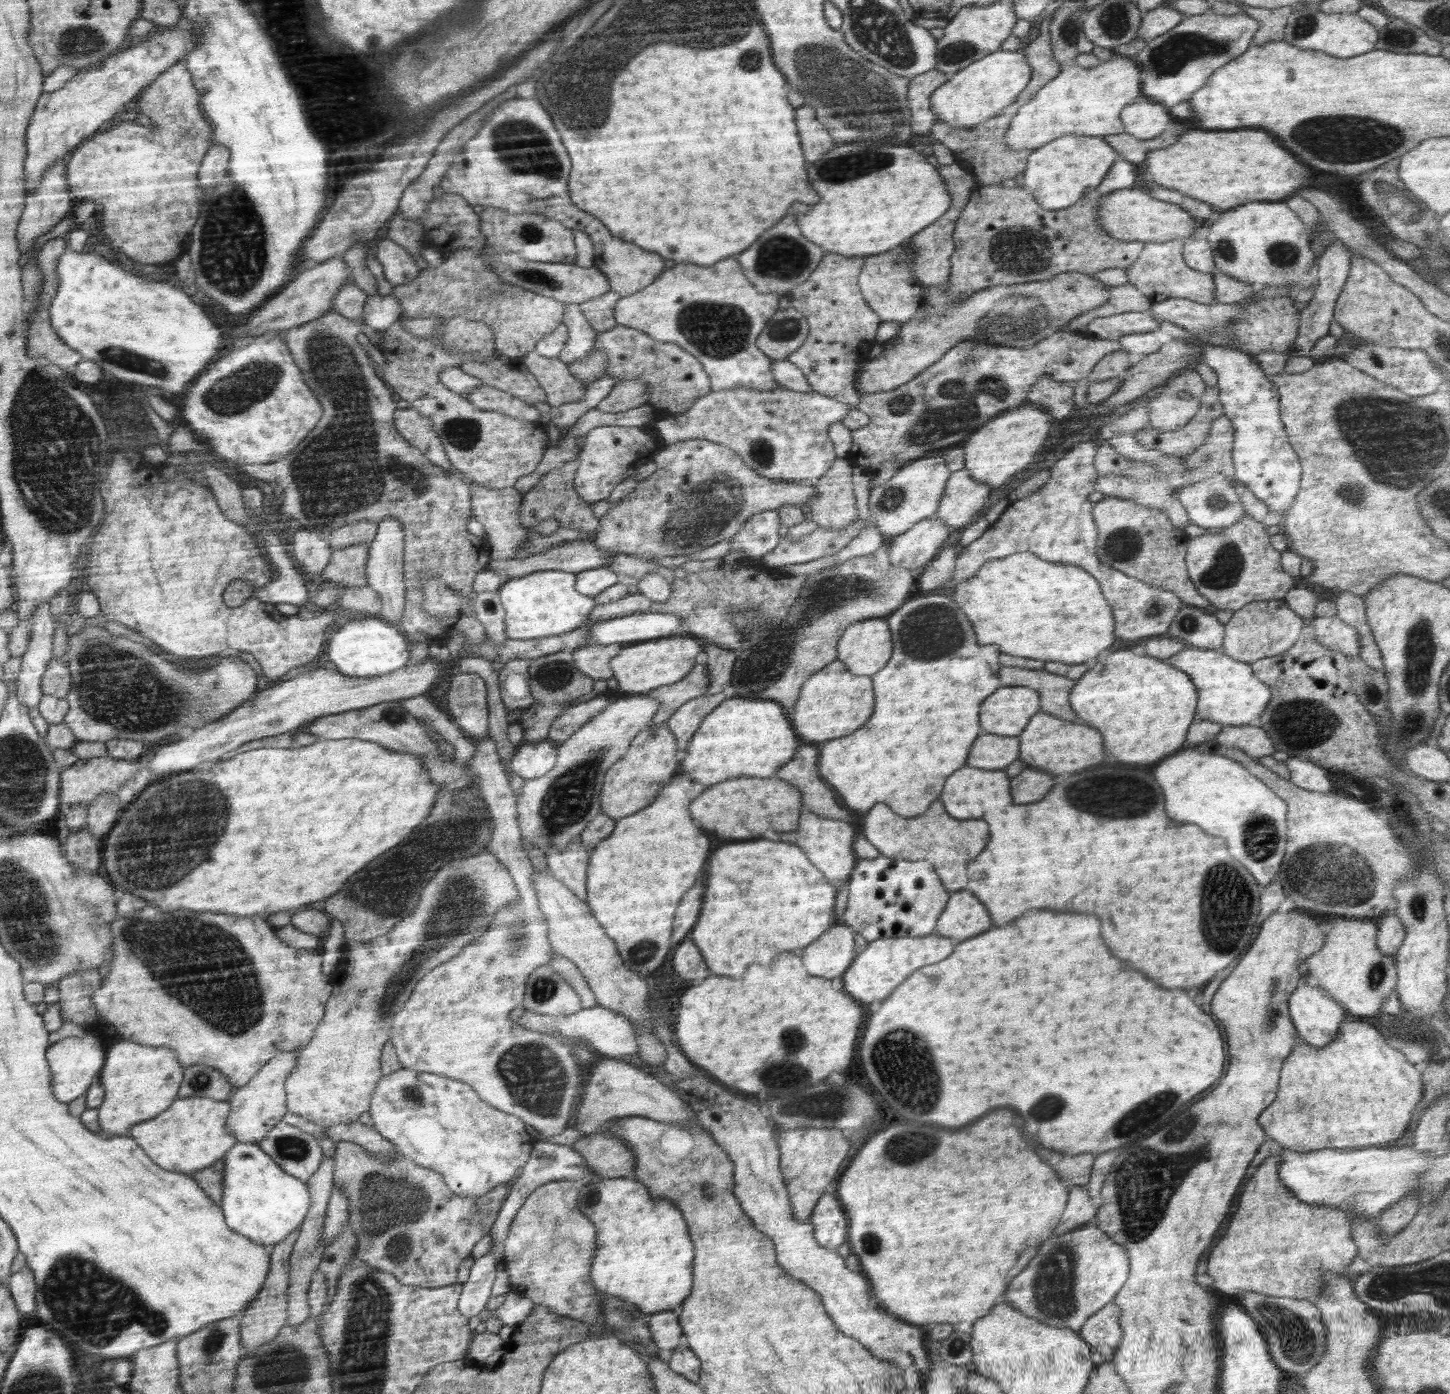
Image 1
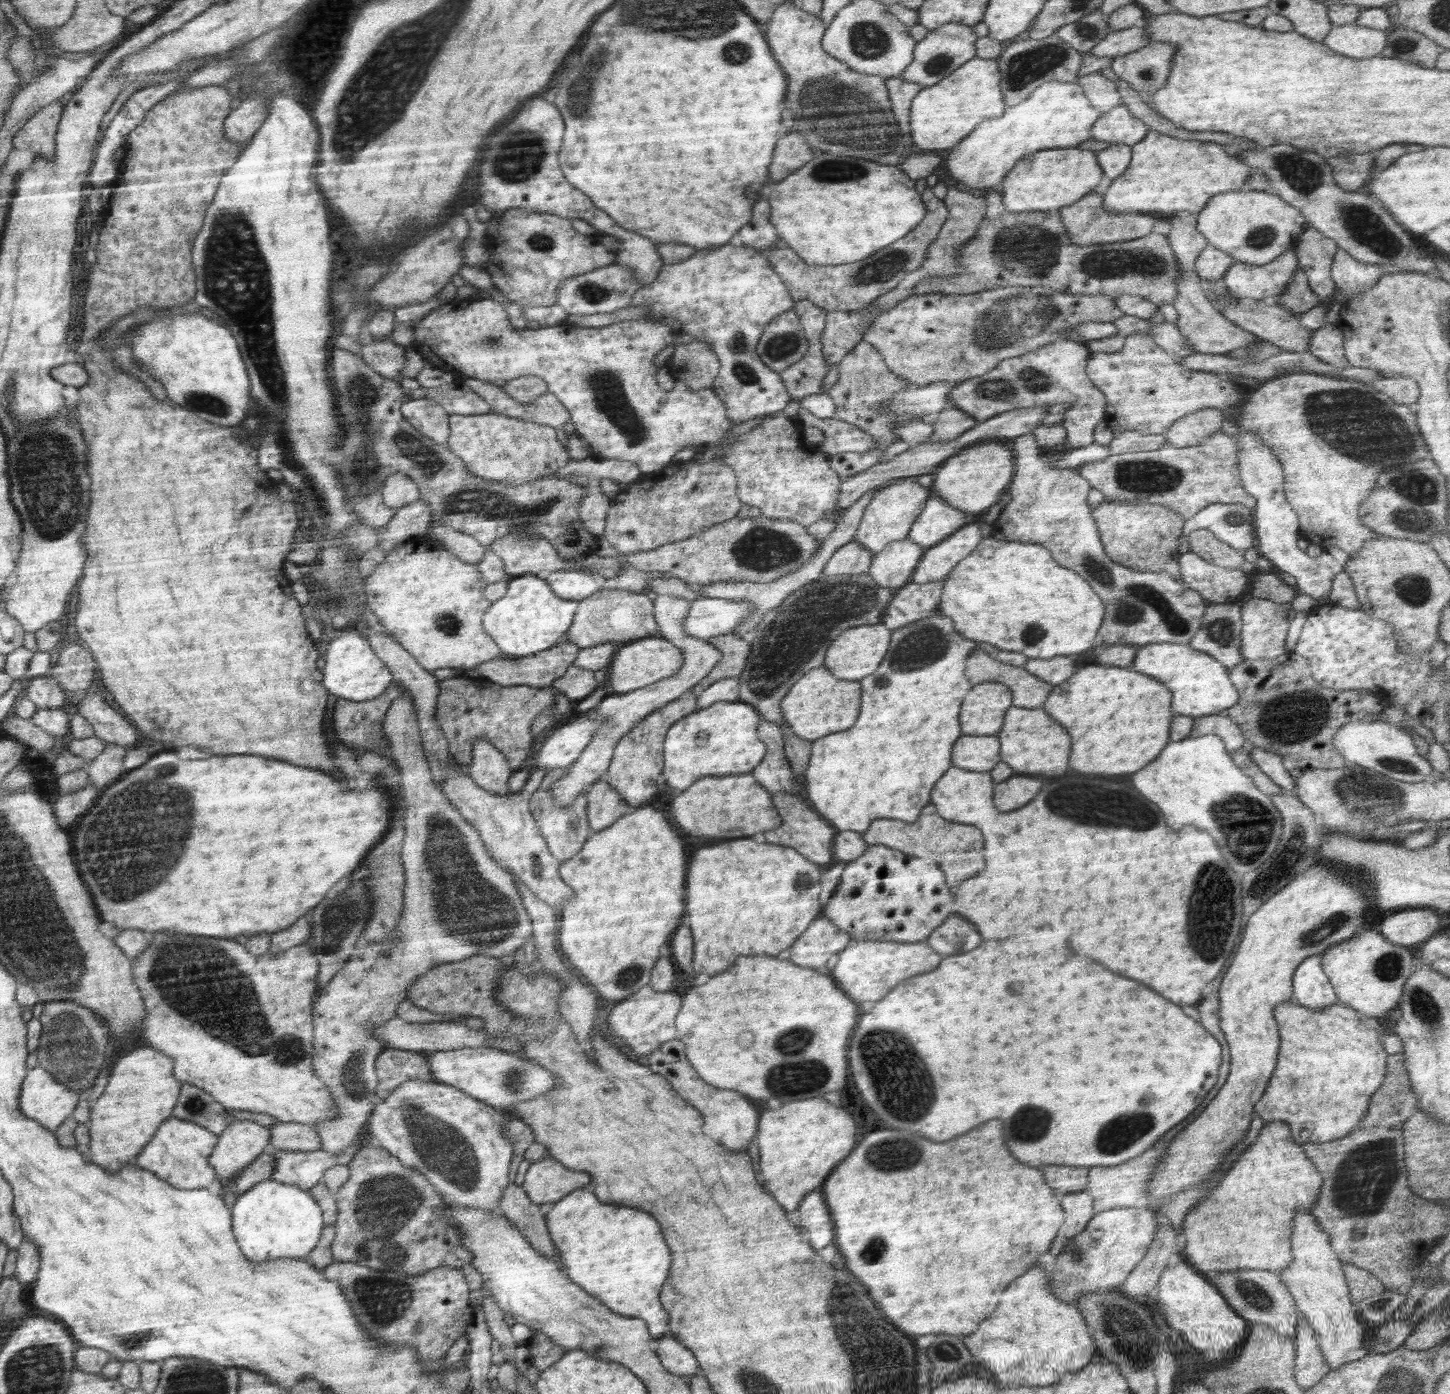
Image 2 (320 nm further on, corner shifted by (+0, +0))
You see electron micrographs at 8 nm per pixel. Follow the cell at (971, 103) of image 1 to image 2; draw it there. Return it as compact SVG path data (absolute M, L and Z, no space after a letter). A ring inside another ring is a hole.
M974 57L934 86L918 92L910 107L909 147L916 152L952 149L962 138L968 137L980 122L1003 115L1008 106L1004 104L1004 95L1000 90L997 66L996 59Z

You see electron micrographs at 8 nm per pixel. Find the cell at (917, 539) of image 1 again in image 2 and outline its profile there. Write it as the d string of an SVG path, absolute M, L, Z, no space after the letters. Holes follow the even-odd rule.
M908 538L891 542L875 553L868 573L878 586L899 590L910 582L926 550Z

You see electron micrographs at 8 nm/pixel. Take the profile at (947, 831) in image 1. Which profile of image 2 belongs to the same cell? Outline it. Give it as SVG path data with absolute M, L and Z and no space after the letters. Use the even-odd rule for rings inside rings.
M930 804L922 810L916 822L896 822L896 820L876 820L861 837L868 845L884 845L906 854L922 858L932 858L945 874L949 887L956 887L967 878L972 878L984 868L984 838L977 825L954 824L944 820L936 808Z

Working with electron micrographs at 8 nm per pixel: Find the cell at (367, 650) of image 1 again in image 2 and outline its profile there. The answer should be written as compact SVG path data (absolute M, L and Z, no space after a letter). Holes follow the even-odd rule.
M356 630L344 636L336 636L324 650L326 667L323 670L322 683L331 694L346 700L371 701L390 688L394 680L391 668L375 653L367 638Z

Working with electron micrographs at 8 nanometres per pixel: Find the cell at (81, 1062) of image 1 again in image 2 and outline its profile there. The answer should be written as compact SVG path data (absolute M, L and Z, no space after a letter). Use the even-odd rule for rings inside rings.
M37 1066L28 1071L23 1082L23 1096L20 1098L20 1113L24 1117L37 1120L42 1126L55 1131L74 1113L79 1105L80 1092L74 1093L68 1087L60 1085L47 1070Z

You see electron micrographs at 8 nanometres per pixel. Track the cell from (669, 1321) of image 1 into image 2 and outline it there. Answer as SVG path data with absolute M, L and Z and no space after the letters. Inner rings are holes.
M668 1333L656 1342L656 1354L663 1359L663 1365L672 1374L694 1377L701 1373L698 1359L673 1333Z

